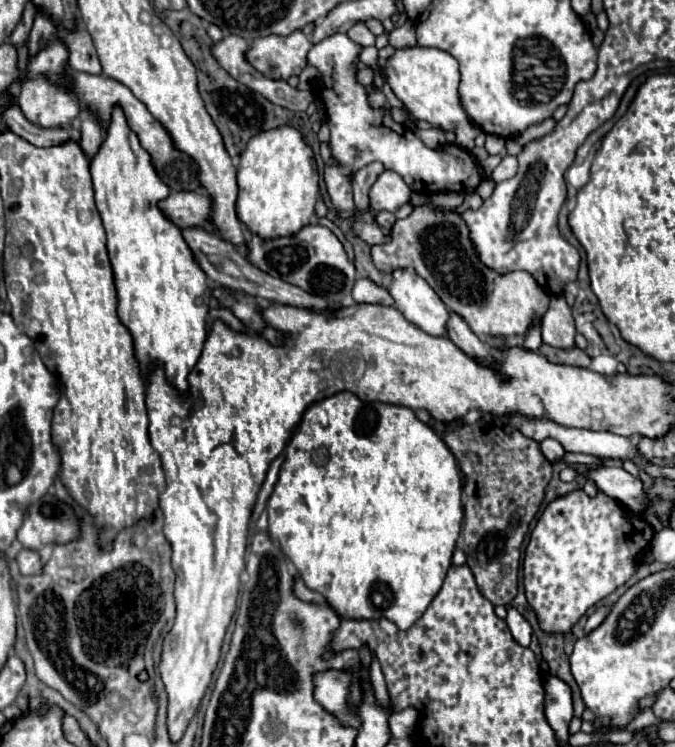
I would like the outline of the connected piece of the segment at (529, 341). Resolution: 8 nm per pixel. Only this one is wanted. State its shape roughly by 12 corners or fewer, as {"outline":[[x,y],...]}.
{"outline":[[541,325],[529,329],[523,349],[535,351],[541,345]]}

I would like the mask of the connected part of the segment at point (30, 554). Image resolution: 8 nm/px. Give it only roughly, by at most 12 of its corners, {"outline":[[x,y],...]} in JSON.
{"outline":[[23,549],[19,561],[21,575],[39,575],[43,563],[37,551]]}

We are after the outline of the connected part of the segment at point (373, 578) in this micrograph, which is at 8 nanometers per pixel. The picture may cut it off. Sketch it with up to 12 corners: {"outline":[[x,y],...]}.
{"outline":[[313,403],[269,535],[349,619],[409,629],[461,533],[415,411]]}

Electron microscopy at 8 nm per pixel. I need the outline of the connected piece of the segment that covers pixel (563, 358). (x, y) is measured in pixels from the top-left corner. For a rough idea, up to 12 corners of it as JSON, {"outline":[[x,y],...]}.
{"outline":[[541,345],[539,351],[553,363],[589,367],[591,357],[579,349]]}

